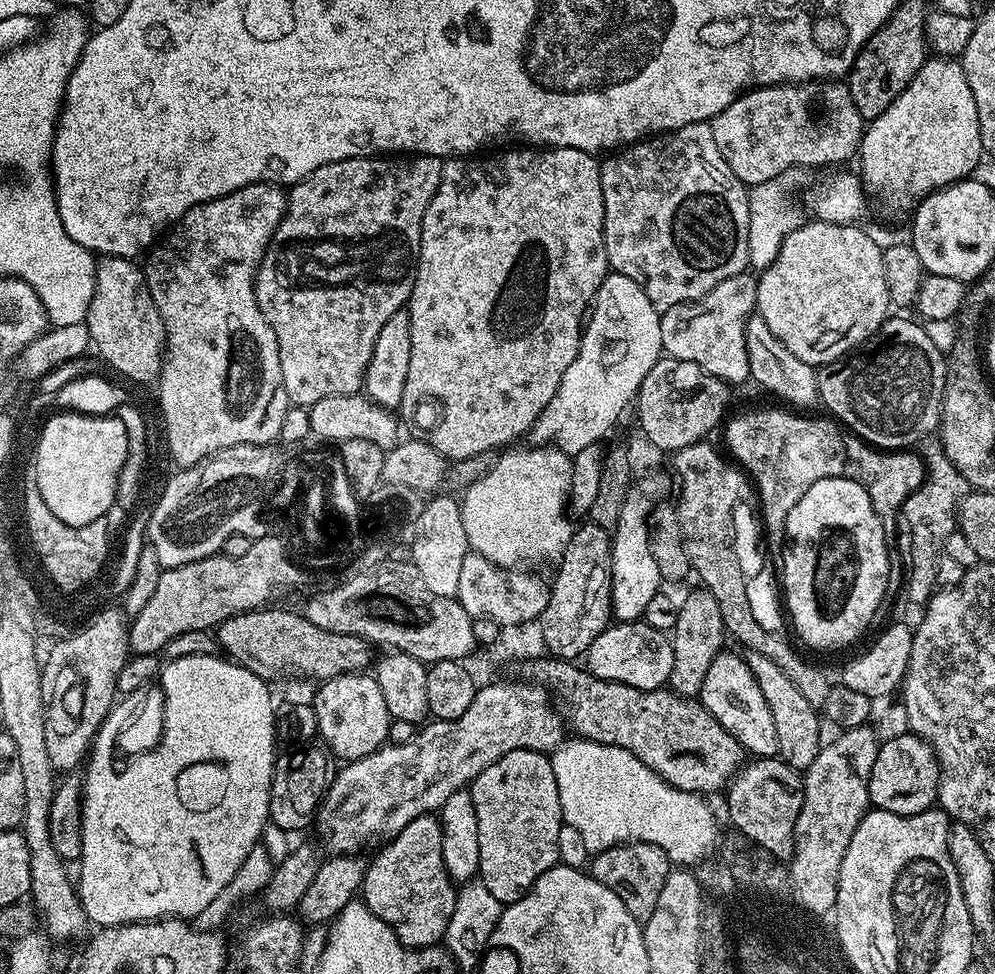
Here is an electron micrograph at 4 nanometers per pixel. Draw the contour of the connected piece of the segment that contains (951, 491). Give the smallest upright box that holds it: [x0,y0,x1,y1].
[899,438,970,606]

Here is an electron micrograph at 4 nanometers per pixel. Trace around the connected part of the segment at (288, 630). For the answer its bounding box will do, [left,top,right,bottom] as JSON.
[214,606,374,682]

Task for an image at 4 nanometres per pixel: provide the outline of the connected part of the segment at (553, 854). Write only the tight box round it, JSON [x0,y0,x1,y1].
[470,750,562,906]

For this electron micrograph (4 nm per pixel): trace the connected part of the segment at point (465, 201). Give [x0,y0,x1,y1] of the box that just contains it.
[398,146,610,462]

